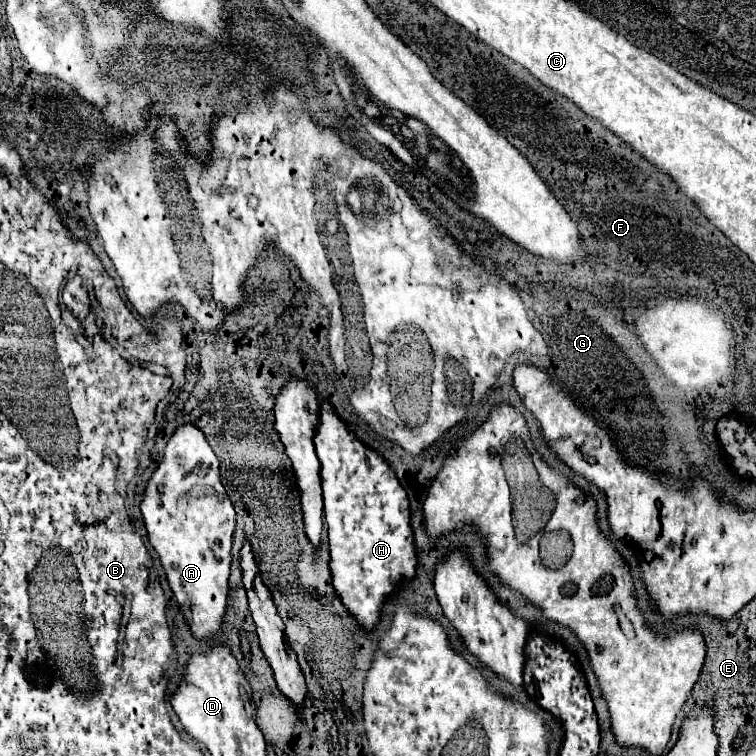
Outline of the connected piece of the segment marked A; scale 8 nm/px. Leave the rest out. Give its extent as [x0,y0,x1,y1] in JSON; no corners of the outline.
[140,423,236,639]

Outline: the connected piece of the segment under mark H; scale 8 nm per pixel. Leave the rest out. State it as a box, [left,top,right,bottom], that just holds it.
[314,399,418,629]

